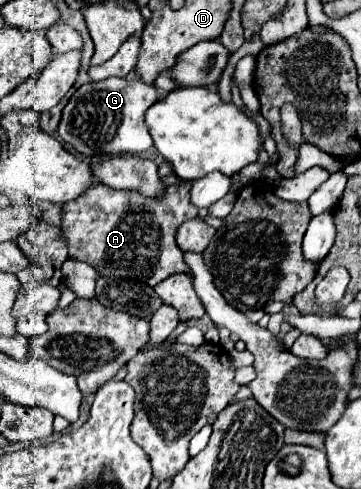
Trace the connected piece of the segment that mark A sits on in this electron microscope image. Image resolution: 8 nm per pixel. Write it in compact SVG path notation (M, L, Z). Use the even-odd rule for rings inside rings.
M94 184L84 198L64 204L62 230L68 238L70 258L90 264L100 276L128 276L156 286L176 272L188 272L188 266L182 260L182 250L176 246L176 230L182 222L196 216L198 208L190 202L188 184L168 186L162 200Z

